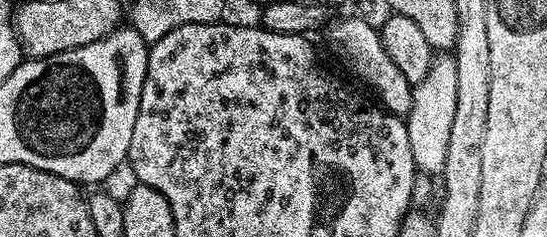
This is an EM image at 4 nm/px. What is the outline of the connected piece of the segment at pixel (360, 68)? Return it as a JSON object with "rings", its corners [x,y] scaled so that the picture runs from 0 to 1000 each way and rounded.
{"rings":[[[636,68],[631,84],[609,80],[598,105],[600,186],[607,219],[622,253],[636,266],[636,287],[665,354],[675,354],[687,384],[686,418],[720,485],[739,498],[753,460],[753,380],[757,359],[742,346],[742,312],[720,278],[713,228],[706,228],[702,156],[697,122],[687,118],[673,84],[656,84],[651,68]]]}

